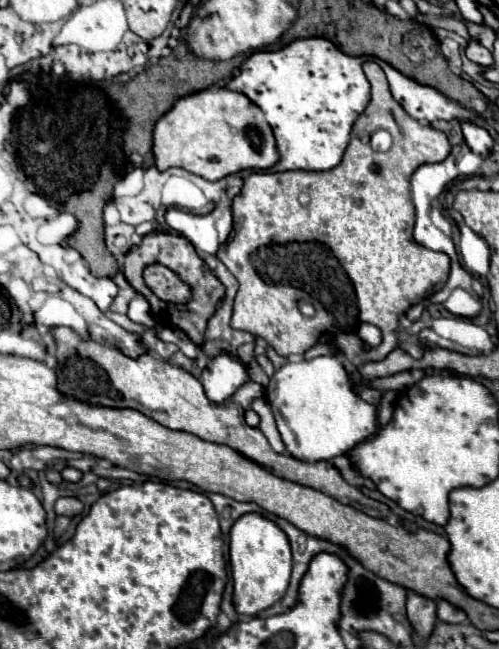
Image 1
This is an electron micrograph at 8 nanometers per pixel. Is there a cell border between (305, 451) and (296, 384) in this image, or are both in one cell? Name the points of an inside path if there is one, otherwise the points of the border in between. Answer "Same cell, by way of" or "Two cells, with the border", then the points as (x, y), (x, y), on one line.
Same cell, by way of (302, 418)

